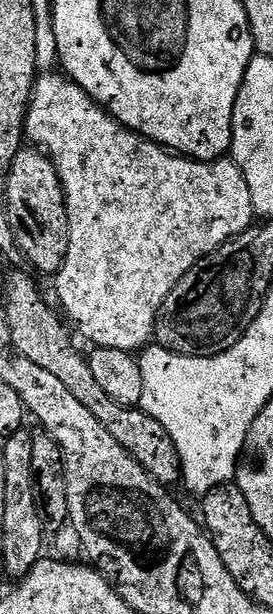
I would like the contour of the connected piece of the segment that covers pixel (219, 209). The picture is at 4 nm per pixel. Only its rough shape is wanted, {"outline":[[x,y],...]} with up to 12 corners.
{"outline":[[41,73],[25,139],[65,190],[64,318],[140,352],[255,222],[232,158],[170,153]]}

